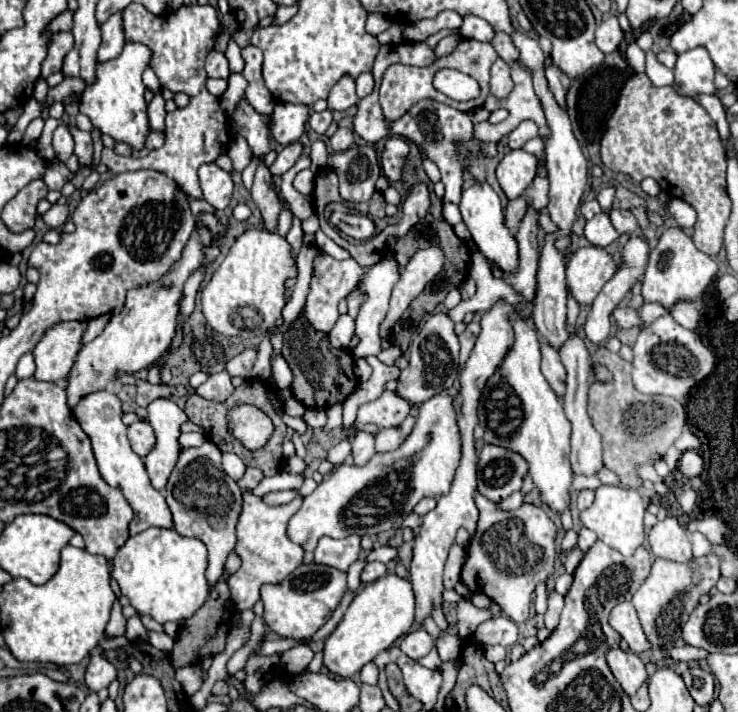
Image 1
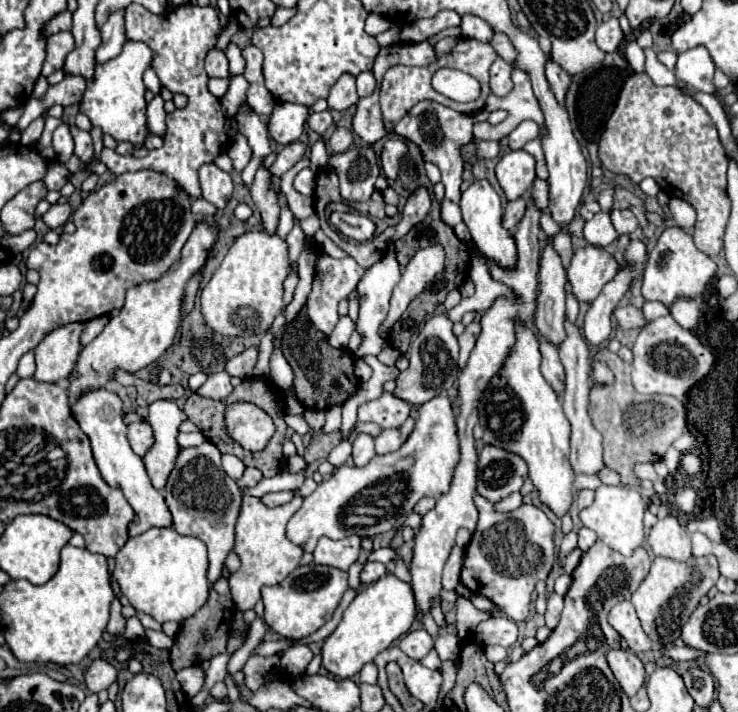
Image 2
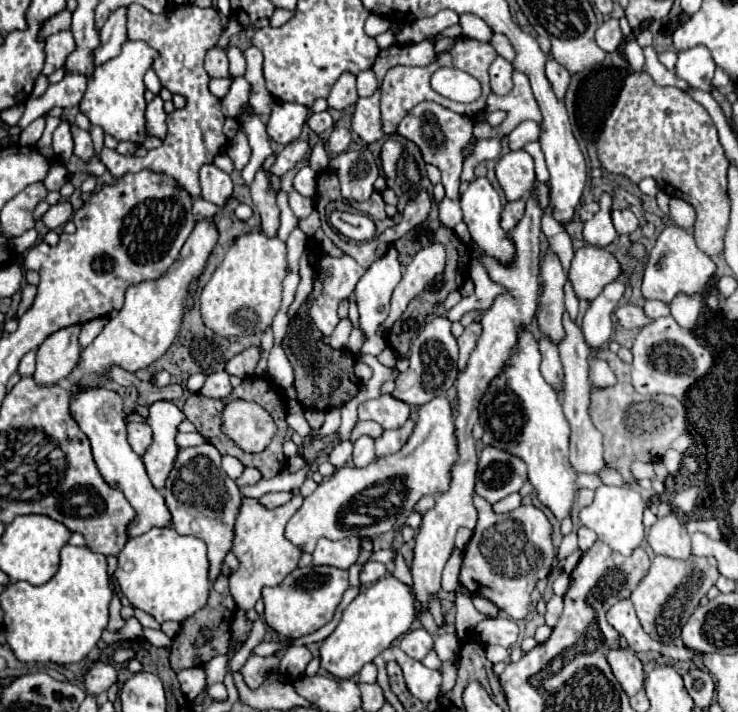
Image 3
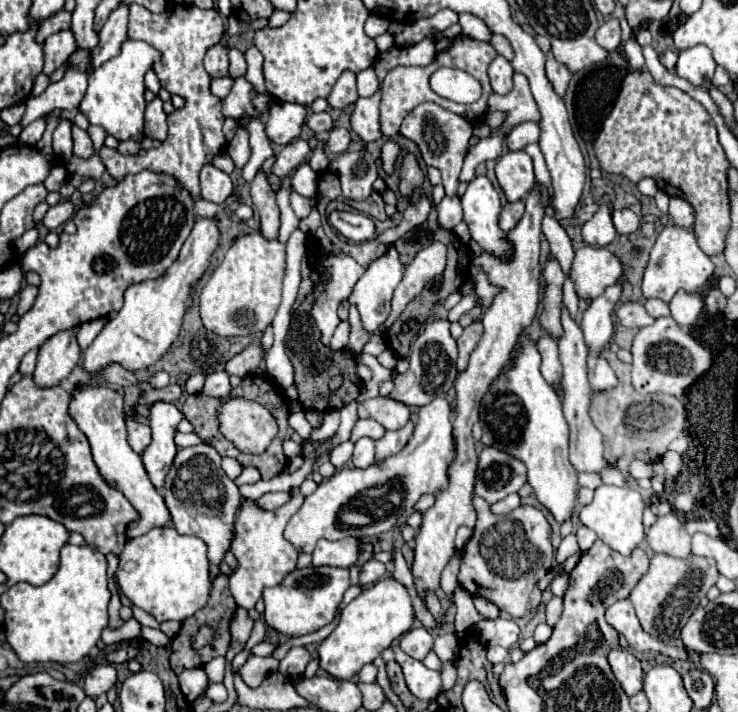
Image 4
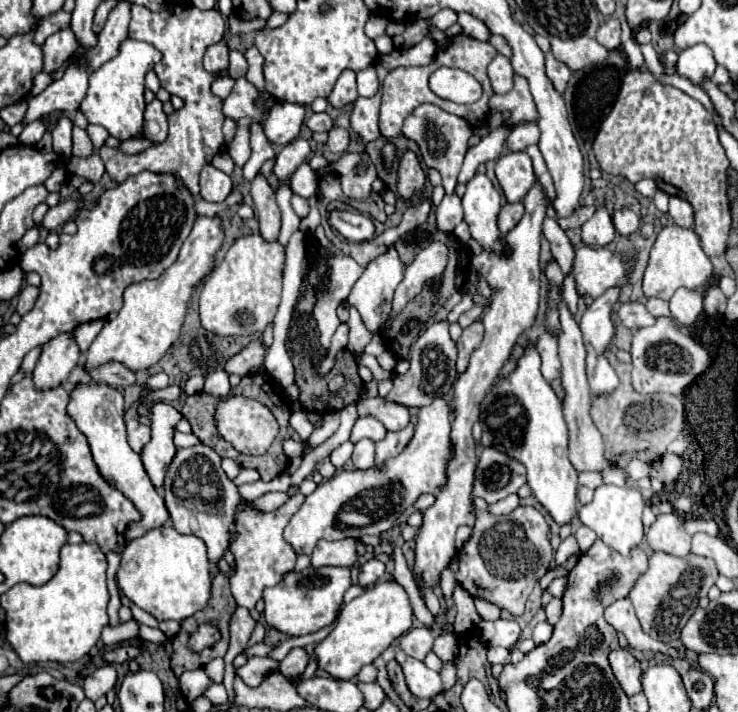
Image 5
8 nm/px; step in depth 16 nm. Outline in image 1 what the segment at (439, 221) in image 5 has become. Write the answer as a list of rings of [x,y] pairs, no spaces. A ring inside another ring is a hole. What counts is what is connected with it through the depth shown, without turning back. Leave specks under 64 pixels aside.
[[[444,202],[444,204],[442,204],[442,216],[444,216],[444,220],[446,220],[448,224],[452,224],[452,226],[460,222],[458,206],[456,206],[456,204],[452,204],[452,202]]]

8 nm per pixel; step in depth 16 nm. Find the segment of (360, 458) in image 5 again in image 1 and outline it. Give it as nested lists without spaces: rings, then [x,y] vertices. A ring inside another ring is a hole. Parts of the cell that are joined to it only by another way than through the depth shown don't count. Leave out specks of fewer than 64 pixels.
[[[358,432],[356,438],[352,440],[352,458],[354,458],[354,464],[360,466],[360,464],[368,464],[368,460],[376,454],[374,450],[374,436],[368,434],[368,432]]]

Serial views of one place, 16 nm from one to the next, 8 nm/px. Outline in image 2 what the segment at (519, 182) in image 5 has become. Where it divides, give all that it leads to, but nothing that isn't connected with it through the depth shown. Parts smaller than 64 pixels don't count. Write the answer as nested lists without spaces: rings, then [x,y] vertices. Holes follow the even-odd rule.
[[[524,150],[504,154],[496,166],[496,178],[508,200],[518,200],[526,196],[536,178],[534,158]]]

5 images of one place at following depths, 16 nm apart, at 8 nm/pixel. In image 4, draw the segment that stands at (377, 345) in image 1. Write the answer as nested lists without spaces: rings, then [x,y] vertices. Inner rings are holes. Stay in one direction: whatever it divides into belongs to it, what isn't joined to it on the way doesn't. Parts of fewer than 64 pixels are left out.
[[[388,250],[386,254],[382,254],[380,258],[376,258],[366,272],[360,276],[360,280],[356,282],[352,294],[348,296],[348,302],[354,304],[360,312],[362,324],[364,328],[370,332],[370,342],[364,346],[364,354],[372,354],[378,356],[386,350],[386,344],[382,340],[382,336],[378,336],[382,322],[388,318],[390,314],[390,300],[392,300],[392,292],[398,286],[398,282],[402,280],[402,272],[404,272],[404,264],[398,260],[398,252],[396,250]]]

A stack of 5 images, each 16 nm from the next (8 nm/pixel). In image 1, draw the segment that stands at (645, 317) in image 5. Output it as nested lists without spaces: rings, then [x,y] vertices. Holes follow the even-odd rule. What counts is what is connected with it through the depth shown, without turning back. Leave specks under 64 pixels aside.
[[[624,306],[624,308],[616,308],[614,310],[614,318],[618,328],[634,328],[634,326],[642,326],[642,316],[636,308]]]

